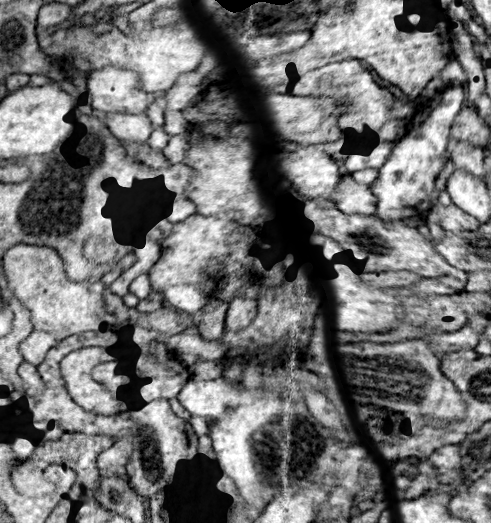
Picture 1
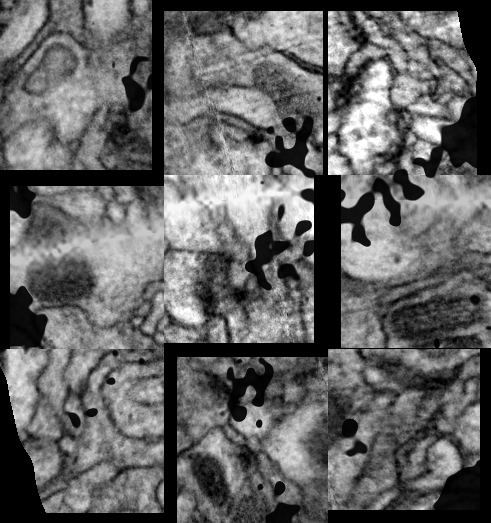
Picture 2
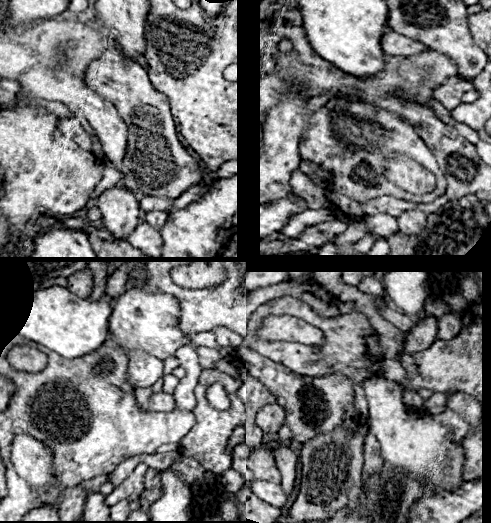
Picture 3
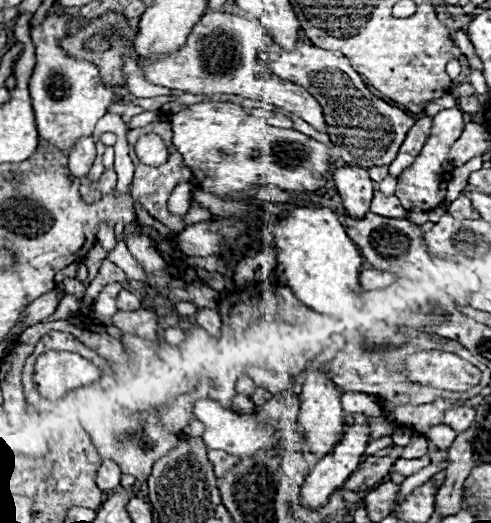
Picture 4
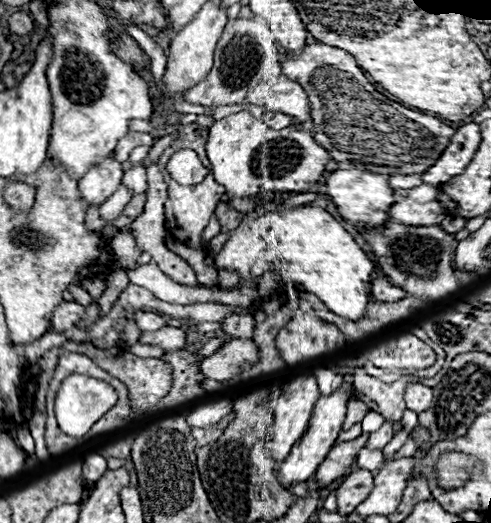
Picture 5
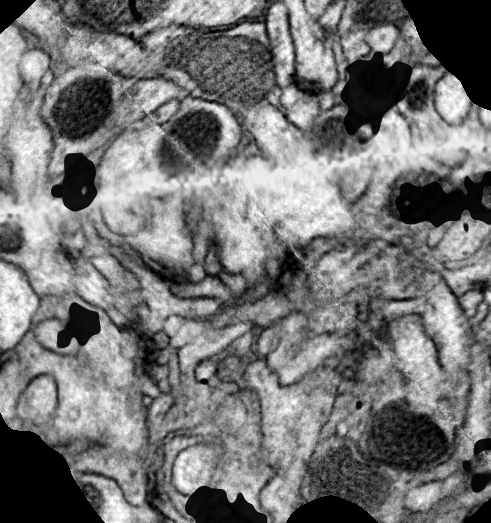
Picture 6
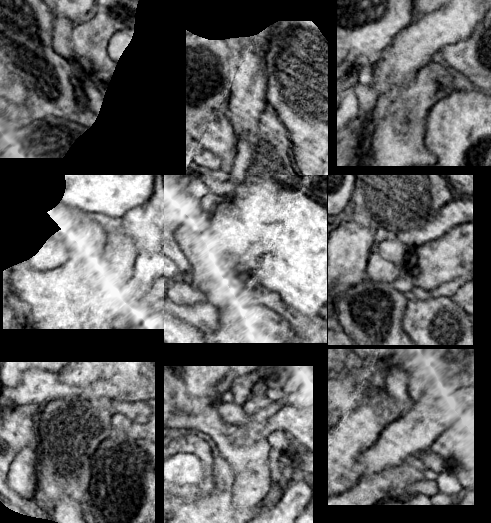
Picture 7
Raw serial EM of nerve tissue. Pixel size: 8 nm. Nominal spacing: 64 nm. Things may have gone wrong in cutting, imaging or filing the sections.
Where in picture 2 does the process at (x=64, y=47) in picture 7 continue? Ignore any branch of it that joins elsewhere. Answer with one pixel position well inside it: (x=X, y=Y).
(x=480, y=236)

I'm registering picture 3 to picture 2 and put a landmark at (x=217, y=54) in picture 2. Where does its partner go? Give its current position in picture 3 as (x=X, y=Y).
(x=120, y=74)

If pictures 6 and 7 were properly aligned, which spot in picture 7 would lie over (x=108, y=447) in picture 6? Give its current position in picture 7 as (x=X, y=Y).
(x=172, y=376)

